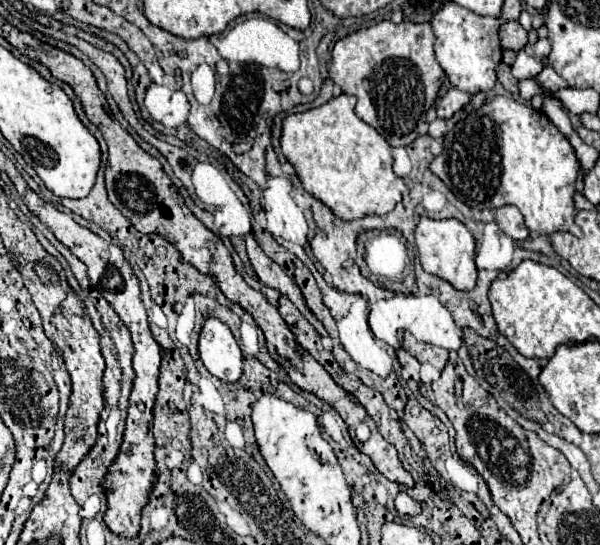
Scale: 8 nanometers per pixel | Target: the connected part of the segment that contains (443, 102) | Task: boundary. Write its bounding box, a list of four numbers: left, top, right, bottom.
[436,88,470,118]

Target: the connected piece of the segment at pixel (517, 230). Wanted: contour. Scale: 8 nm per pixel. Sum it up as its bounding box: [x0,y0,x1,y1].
[496,206,528,242]

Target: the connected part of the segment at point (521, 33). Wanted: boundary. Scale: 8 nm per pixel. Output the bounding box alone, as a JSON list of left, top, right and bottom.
[500,28,528,50]

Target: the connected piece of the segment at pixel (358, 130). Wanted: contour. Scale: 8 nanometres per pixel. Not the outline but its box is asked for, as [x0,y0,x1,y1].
[280,94,408,220]

